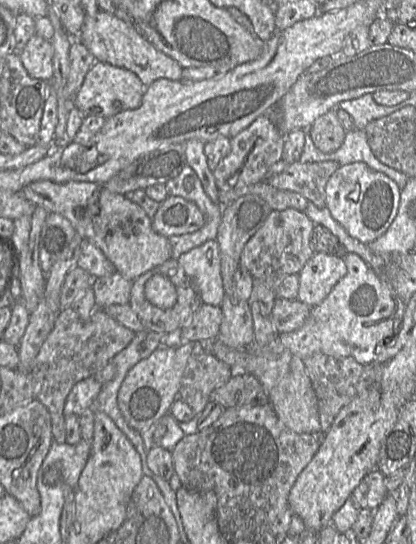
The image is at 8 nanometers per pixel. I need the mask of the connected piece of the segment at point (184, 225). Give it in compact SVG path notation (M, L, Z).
M168 196L152 218L153 229L167 238L195 232L203 225L198 206L180 196Z

